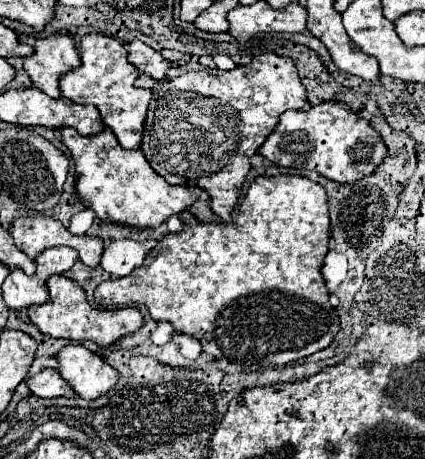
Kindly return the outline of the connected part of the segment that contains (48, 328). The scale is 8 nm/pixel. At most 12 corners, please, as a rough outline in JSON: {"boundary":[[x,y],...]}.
{"boundary":[[49,281],[29,311],[49,337],[109,347],[143,325],[139,309],[99,311],[77,281]]}

